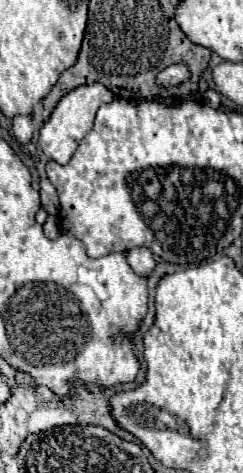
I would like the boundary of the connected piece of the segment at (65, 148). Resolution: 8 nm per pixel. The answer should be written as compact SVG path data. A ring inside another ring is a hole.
M93 83L93 85L81 85L77 89L73 89L71 93L67 93L59 103L57 107L53 109L49 121L41 127L41 133L39 133L39 145L43 149L43 153L51 159L51 161L57 161L59 165L65 165L71 155L75 153L77 145L81 143L81 139L93 129L93 119L95 119L95 113L97 109L103 105L103 103L109 103L113 99L113 93L101 85L101 83Z

